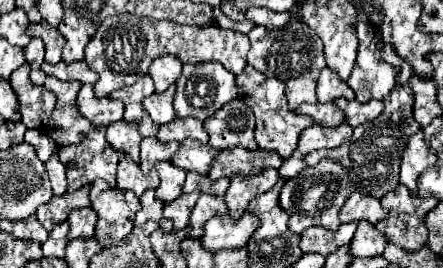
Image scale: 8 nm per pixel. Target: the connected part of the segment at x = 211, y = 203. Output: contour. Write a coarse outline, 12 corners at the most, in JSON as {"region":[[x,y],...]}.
{"region":[[201,194],[191,212],[191,238],[203,236],[203,224],[227,214],[223,196]]}

